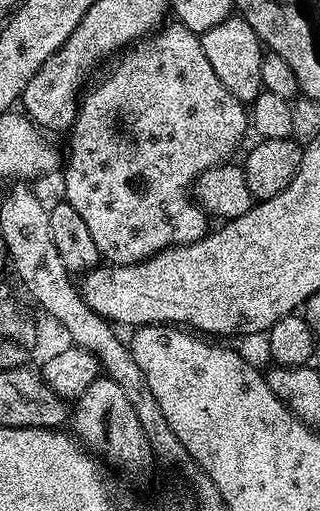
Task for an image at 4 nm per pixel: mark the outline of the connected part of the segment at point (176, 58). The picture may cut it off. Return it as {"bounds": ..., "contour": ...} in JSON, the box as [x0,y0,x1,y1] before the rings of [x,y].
{"bounds":[63,21,251,267],"contour":[[[173,21],[162,26],[152,35],[140,40],[136,45],[120,52],[116,63],[117,68],[102,83],[95,84],[96,82],[94,82],[82,94],[81,102],[77,108],[77,116],[73,122],[71,134],[68,136],[68,138],[70,137],[69,155],[67,151],[67,162],[63,167],[63,172],[65,171],[65,195],[63,195],[63,199],[64,202],[71,205],[71,209],[79,212],[79,217],[83,217],[95,245],[99,248],[102,260],[106,264],[122,267],[149,259],[155,253],[159,253],[168,247],[178,247],[184,243],[199,241],[201,236],[210,230],[210,216],[193,198],[191,188],[201,176],[201,172],[212,167],[219,167],[234,158],[233,150],[240,145],[245,130],[247,132],[250,130],[251,120],[246,104],[239,102],[229,92],[227,85],[223,85],[223,81],[219,81],[219,77],[215,77],[215,69],[211,69],[211,63],[207,61],[207,53],[203,53],[203,45],[198,32],[187,29],[182,23]]]}

